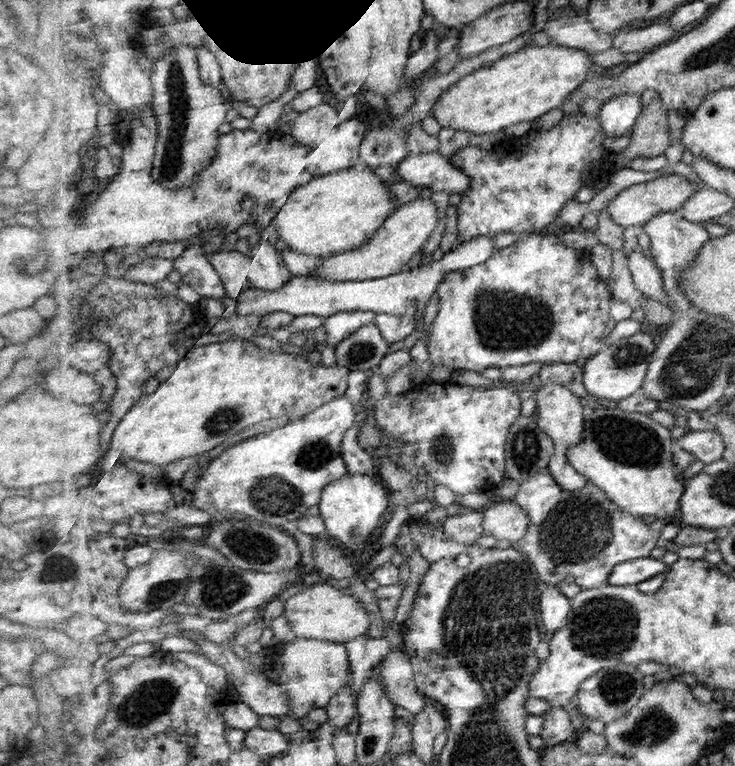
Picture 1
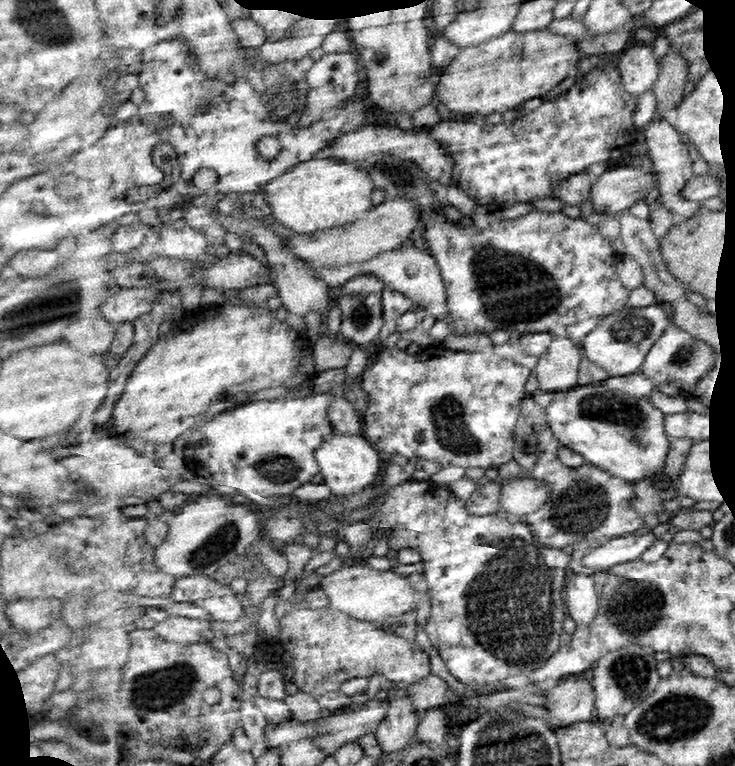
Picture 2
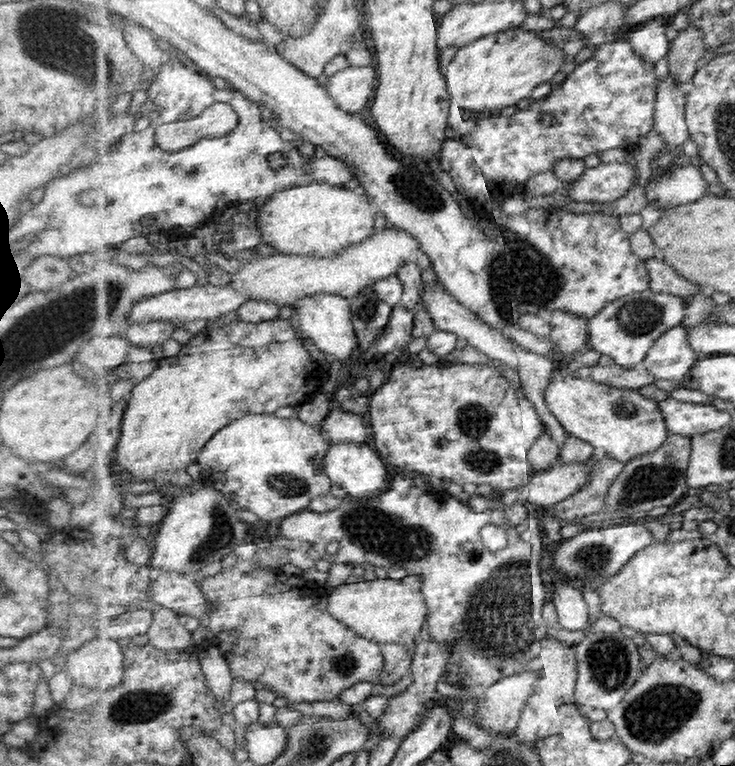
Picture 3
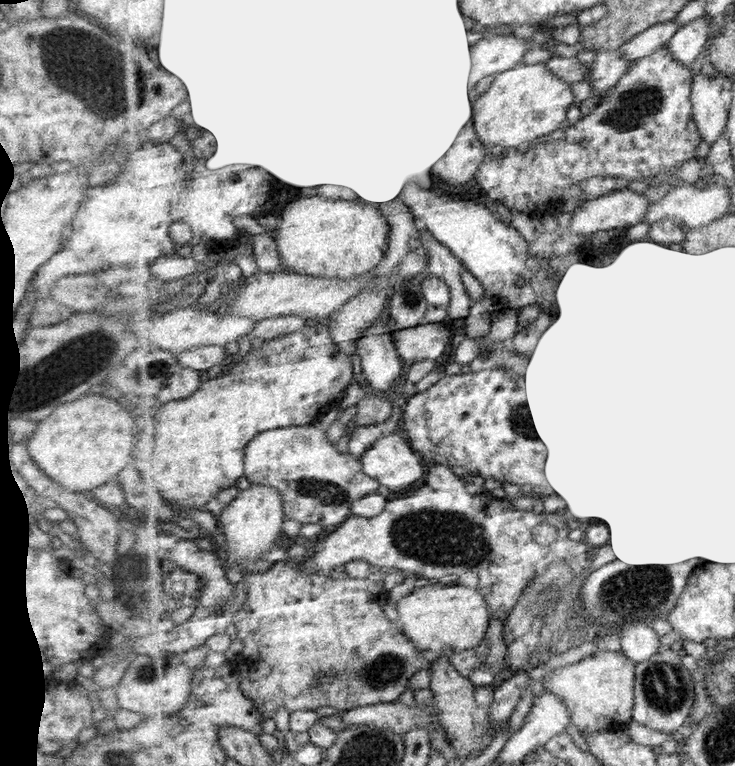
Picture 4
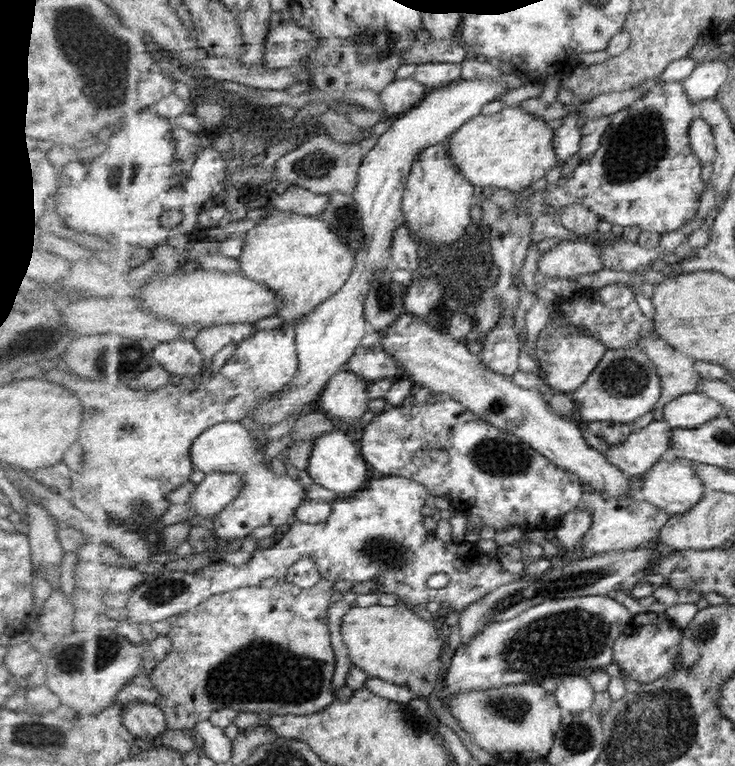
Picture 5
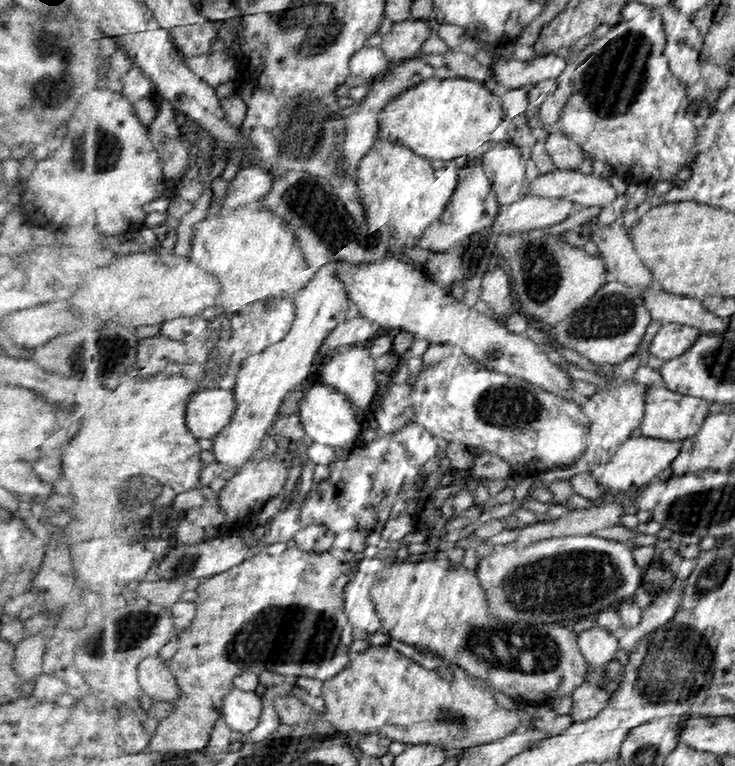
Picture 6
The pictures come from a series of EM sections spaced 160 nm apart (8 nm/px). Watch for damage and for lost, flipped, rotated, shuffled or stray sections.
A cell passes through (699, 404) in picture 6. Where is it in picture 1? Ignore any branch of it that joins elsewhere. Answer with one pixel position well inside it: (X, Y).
(708, 447)

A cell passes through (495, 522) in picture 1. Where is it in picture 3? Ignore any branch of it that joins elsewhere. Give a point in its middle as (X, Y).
(544, 490)

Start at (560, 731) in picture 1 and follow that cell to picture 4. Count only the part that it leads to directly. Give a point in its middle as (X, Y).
(600, 691)

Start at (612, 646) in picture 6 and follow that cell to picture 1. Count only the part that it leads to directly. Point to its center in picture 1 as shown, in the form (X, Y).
(555, 608)

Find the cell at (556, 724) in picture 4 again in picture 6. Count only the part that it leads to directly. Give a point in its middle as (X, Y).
(416, 761)

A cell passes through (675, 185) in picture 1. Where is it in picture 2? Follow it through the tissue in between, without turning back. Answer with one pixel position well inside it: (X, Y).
(617, 190)

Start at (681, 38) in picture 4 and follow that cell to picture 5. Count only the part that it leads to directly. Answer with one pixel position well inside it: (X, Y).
(710, 77)

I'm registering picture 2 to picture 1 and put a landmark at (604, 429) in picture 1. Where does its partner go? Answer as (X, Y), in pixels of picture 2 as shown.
(609, 405)

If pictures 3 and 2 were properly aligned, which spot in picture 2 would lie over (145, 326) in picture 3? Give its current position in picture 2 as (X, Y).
(129, 310)

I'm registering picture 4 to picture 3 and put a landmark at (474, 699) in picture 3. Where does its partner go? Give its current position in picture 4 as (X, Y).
(532, 699)

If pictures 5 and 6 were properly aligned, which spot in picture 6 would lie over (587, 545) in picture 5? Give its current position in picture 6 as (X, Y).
(597, 485)

